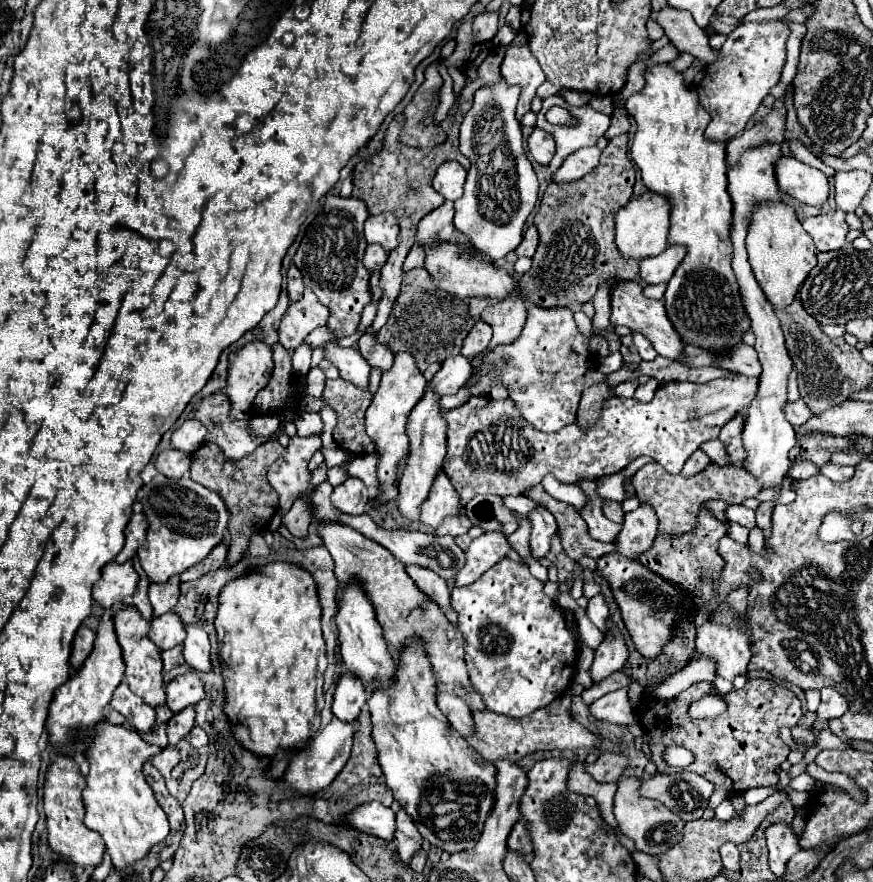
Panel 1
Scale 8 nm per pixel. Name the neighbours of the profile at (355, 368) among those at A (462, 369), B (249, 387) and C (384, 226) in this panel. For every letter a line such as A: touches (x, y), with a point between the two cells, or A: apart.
A: apart
B: apart
C: apart

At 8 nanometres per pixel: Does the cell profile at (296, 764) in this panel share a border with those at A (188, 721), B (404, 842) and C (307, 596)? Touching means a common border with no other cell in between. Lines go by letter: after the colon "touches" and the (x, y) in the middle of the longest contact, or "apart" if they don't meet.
A: apart
B: apart
C: touches (307, 742)

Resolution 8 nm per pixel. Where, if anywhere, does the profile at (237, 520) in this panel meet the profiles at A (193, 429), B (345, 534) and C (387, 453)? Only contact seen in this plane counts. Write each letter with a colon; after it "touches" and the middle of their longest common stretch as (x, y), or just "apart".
A: touches (198, 447)
B: apart
C: apart

